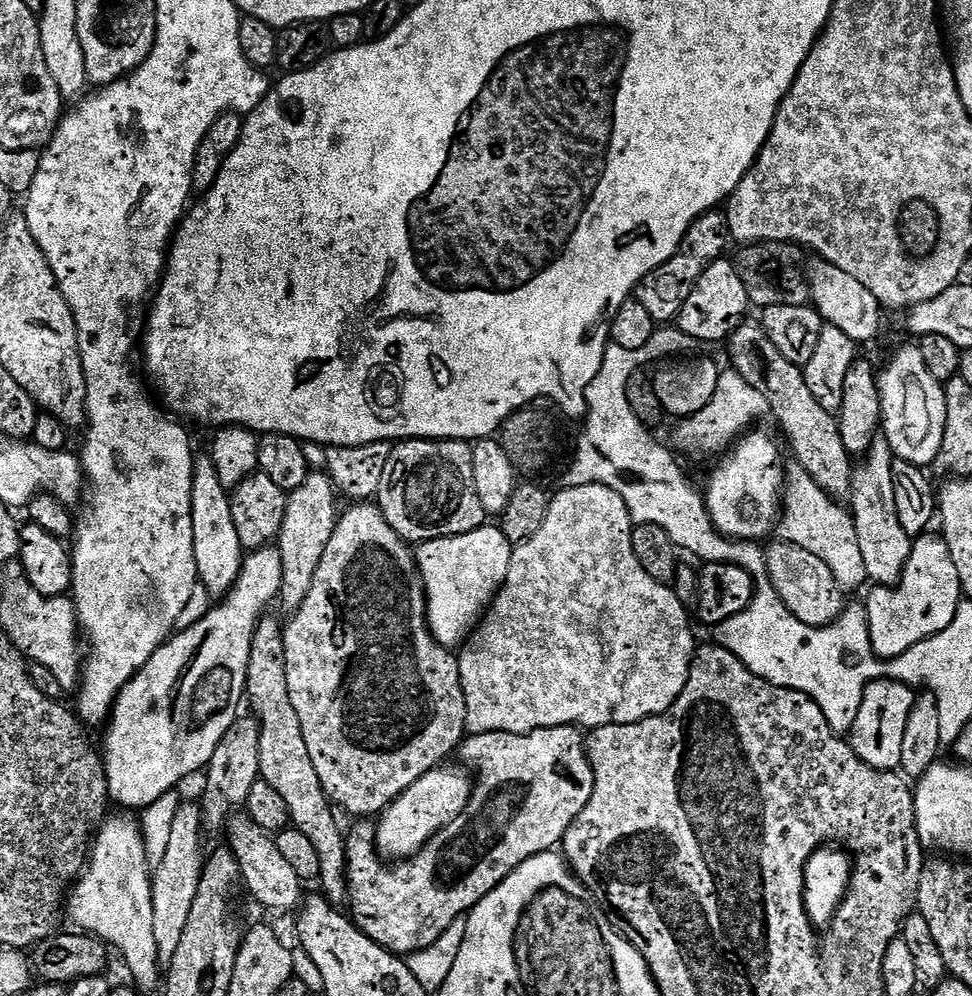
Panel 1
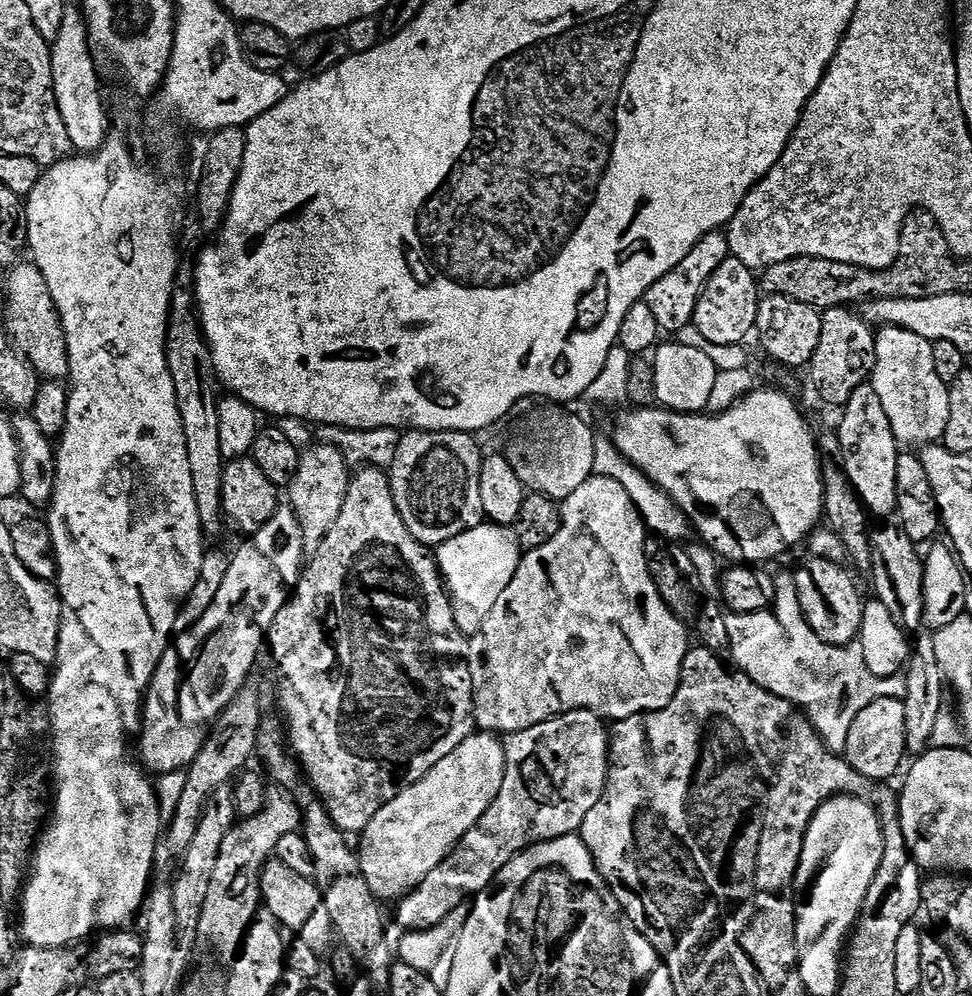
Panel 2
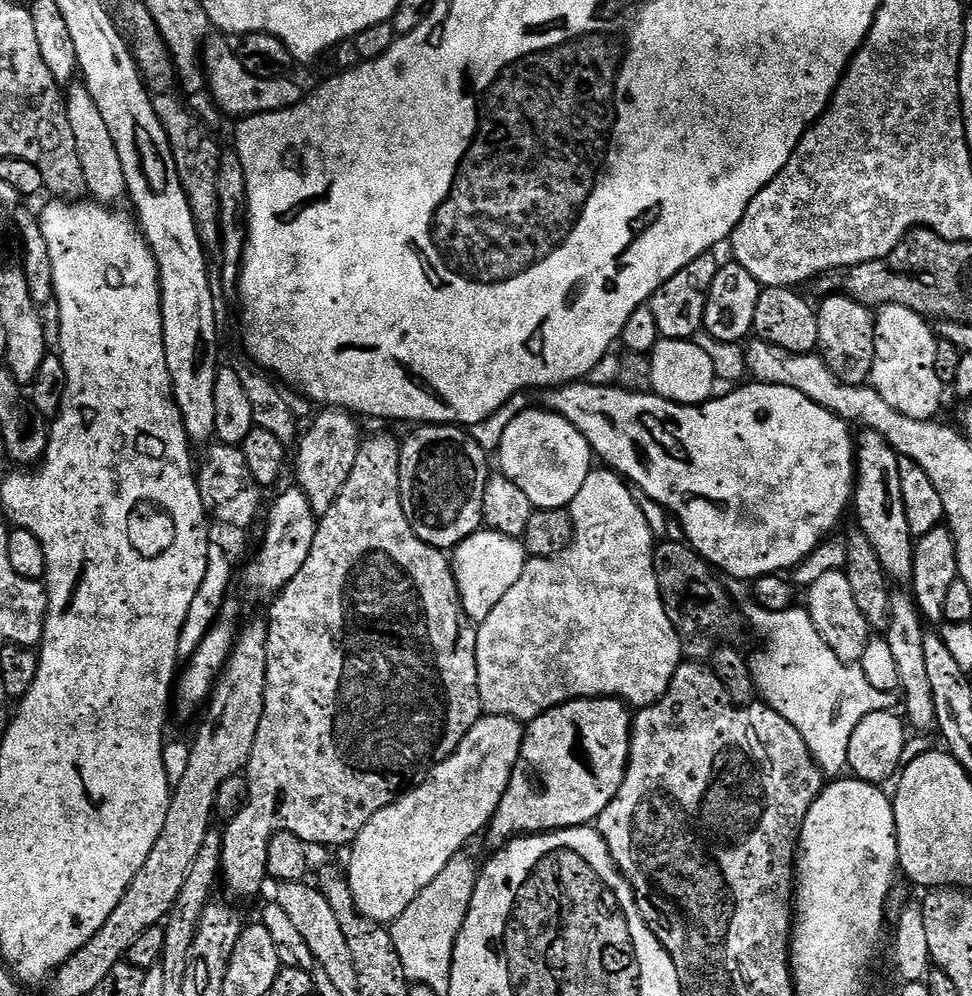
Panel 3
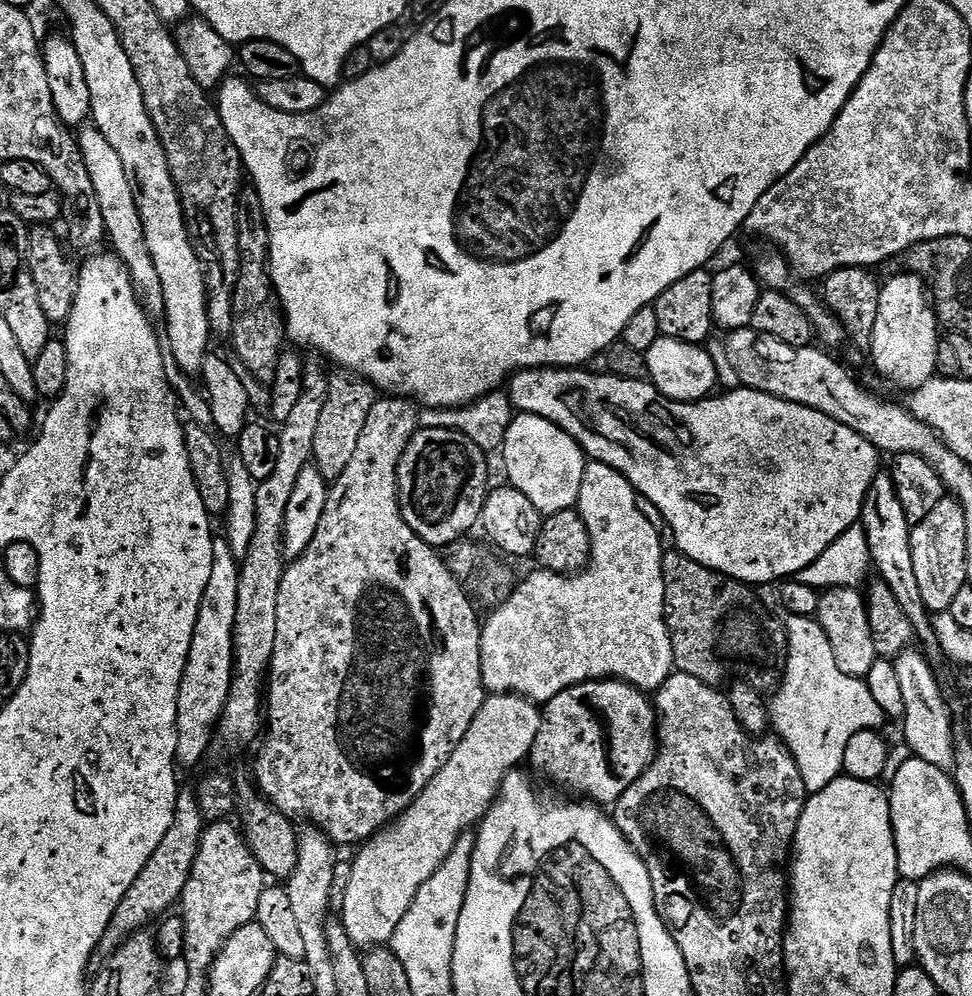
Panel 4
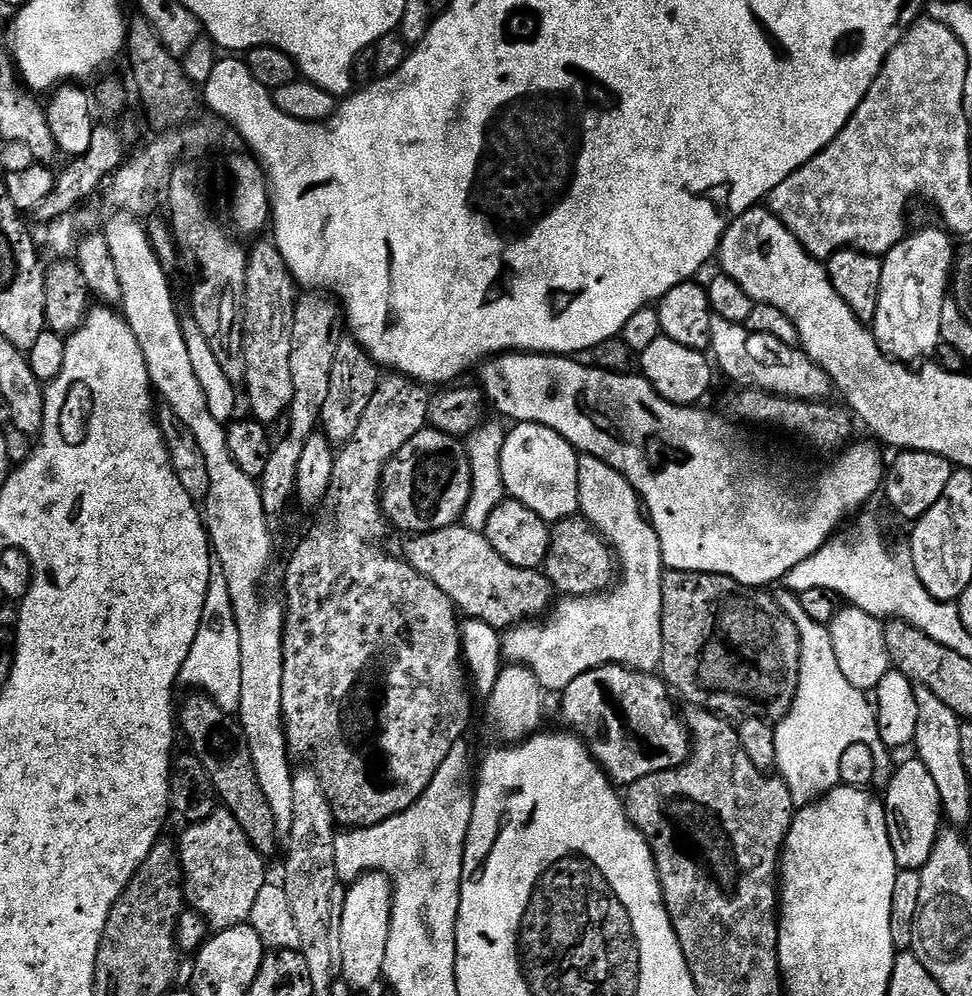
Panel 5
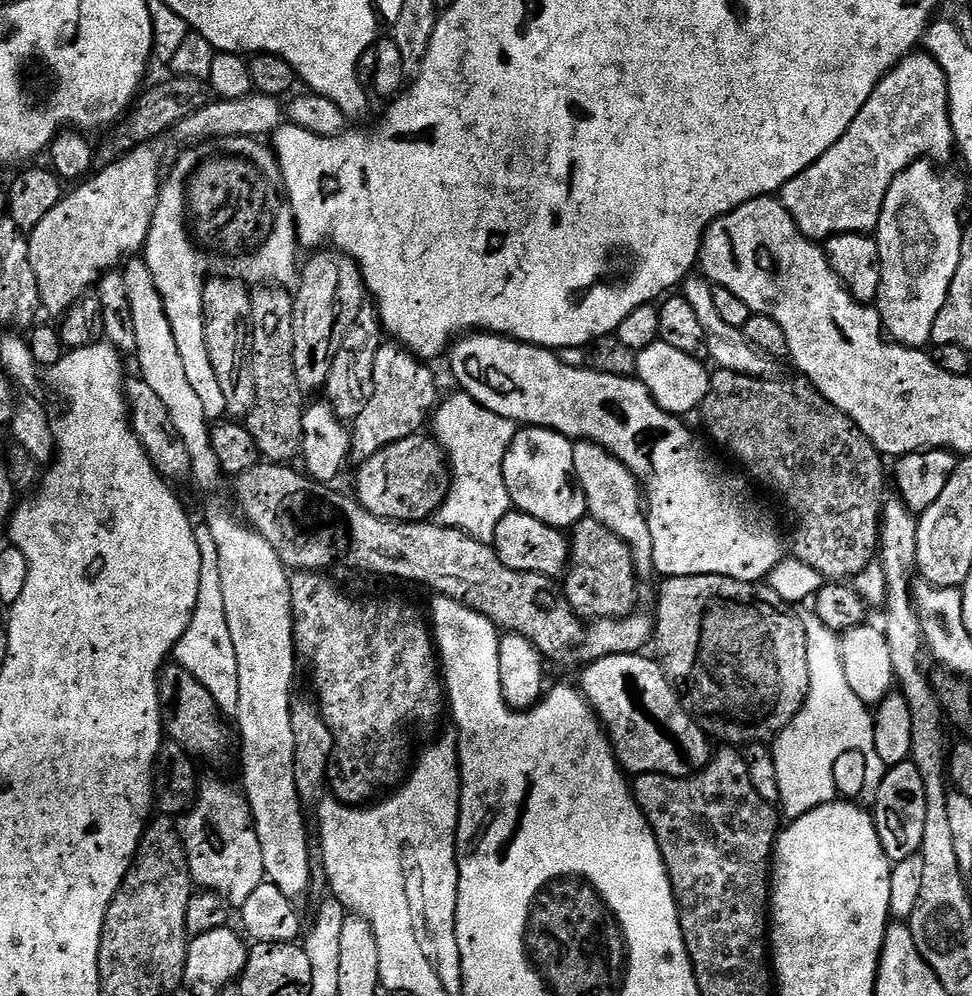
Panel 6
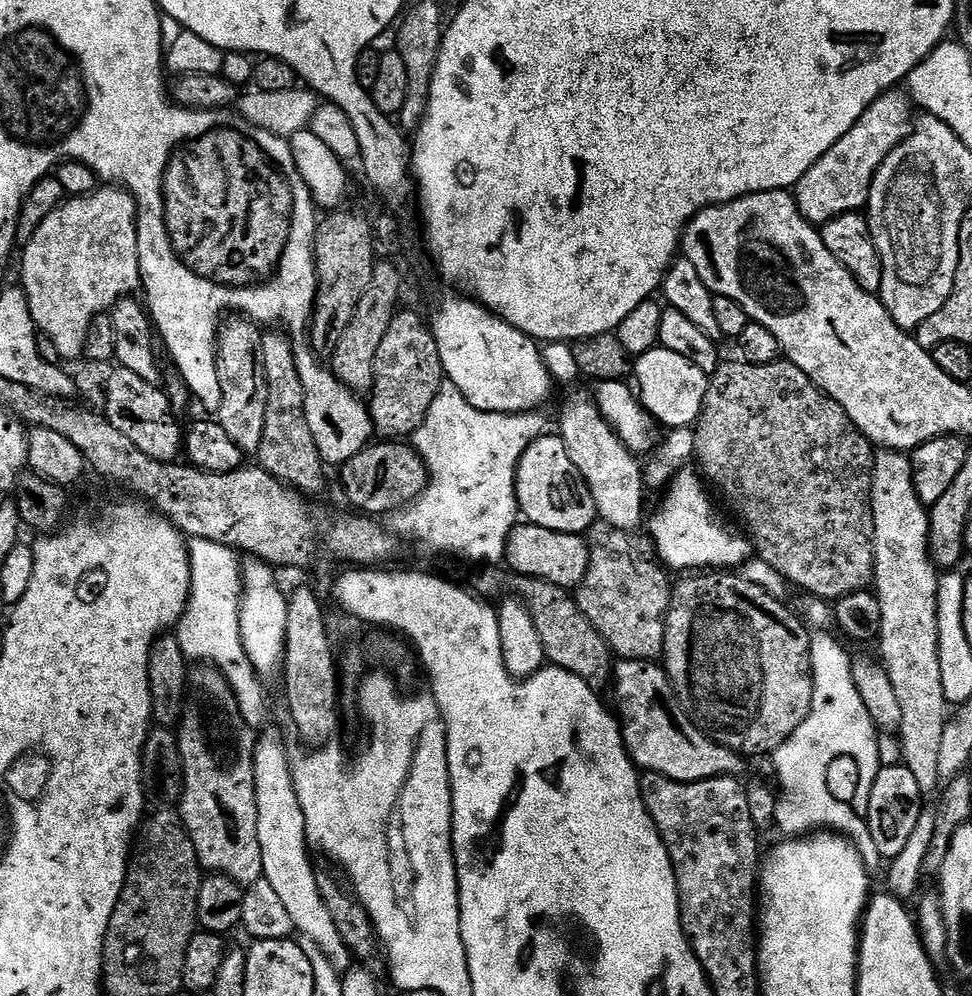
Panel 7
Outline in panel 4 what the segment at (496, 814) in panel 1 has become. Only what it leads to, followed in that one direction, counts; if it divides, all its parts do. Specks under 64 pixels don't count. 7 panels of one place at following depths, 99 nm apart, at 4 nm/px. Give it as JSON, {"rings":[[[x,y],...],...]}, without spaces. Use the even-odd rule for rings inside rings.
{"rings":[[[591,680],[562,690],[541,711],[541,729],[534,738],[530,763],[544,776],[557,780],[572,792],[581,792],[581,797],[597,805],[615,805],[626,790],[647,770],[654,755],[654,725],[657,723],[651,699],[633,684],[621,680]]]}

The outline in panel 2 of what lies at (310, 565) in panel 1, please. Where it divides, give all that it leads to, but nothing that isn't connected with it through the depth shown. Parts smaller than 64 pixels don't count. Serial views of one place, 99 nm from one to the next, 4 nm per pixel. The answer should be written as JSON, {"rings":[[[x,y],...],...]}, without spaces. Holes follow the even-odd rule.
{"rings":[[[316,442],[313,448],[308,448],[299,453],[296,462],[296,473],[294,478],[286,486],[288,492],[288,500],[286,496],[287,507],[292,509],[294,518],[298,520],[298,526],[302,532],[305,549],[314,550],[322,542],[322,538],[326,538],[326,534],[330,530],[330,526],[334,526],[334,518],[338,518],[338,514],[342,510],[342,502],[346,498],[346,490],[350,479],[350,467],[343,460],[343,456],[334,444],[325,442]]]}

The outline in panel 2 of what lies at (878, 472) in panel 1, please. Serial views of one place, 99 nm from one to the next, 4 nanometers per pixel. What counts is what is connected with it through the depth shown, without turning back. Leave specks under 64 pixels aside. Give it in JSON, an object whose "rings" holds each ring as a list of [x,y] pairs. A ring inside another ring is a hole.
{"rings":[[[899,527],[880,528],[871,533],[872,539],[872,588],[875,599],[882,602],[891,620],[904,632],[923,625],[924,615],[924,566],[917,545],[906,539]]]}

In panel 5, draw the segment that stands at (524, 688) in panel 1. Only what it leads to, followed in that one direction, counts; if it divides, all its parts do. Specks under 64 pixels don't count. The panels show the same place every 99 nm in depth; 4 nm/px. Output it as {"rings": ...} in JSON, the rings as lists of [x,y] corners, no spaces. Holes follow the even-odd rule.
{"rings":[[[581,455],[578,462],[580,512],[596,527],[618,561],[618,579],[612,587],[595,596],[565,596],[555,601],[546,618],[507,629],[502,636],[502,656],[509,665],[529,668],[544,690],[563,693],[574,678],[607,664],[621,664],[636,672],[655,673],[662,662],[662,582],[665,567],[662,546],[652,522],[642,511],[642,501],[630,482],[618,470],[593,456]]]}

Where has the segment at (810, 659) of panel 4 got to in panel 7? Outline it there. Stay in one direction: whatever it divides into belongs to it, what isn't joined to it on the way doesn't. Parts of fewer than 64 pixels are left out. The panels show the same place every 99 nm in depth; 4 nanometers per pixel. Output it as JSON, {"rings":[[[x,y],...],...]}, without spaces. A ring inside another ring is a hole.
{"rings":[[[818,635],[812,636],[812,685],[815,690],[811,712],[796,733],[772,754],[778,778],[788,791],[788,797],[784,796],[777,806],[776,824],[788,838],[800,838],[813,830],[831,830],[847,836],[857,848],[864,850],[872,844],[867,819],[861,813],[859,816],[851,803],[838,799],[830,790],[829,767],[842,756],[863,761],[864,746],[860,738],[875,739],[878,730],[855,685],[850,660],[840,656],[839,642],[823,640]]]}

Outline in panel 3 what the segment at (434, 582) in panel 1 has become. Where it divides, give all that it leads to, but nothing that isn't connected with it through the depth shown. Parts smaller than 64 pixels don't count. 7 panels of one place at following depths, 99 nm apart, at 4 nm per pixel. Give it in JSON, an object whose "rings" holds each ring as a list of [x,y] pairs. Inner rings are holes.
{"rings":[[[491,530],[478,531],[456,545],[450,556],[452,576],[456,580],[460,605],[473,625],[478,626],[490,618],[490,610],[494,610],[494,606],[498,606],[498,602],[502,602],[502,597],[510,591],[510,586],[518,582],[529,559],[523,539]]]}

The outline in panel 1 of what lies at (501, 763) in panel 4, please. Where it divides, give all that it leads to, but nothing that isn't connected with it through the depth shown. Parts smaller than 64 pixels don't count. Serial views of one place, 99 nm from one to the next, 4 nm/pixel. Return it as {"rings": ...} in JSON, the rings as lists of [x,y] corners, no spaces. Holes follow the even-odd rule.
{"rings":[[[441,766],[423,775],[381,813],[382,820],[379,819],[376,829],[376,847],[381,857],[401,860],[415,856],[430,837],[440,832],[468,805],[474,787],[471,775],[448,767]]]}

